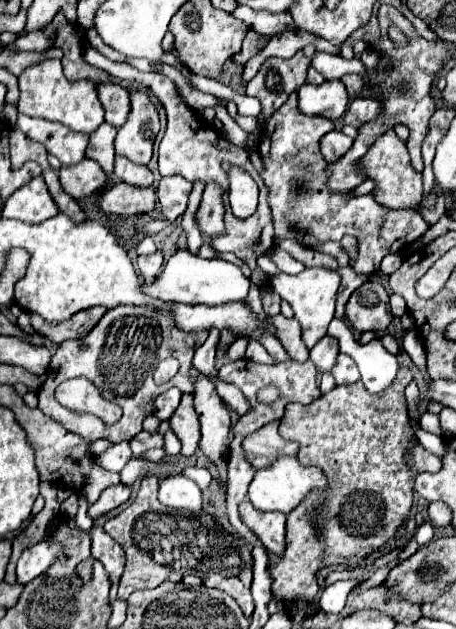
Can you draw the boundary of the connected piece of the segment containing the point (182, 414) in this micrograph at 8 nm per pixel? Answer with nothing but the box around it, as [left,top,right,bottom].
[170,394,200,456]

